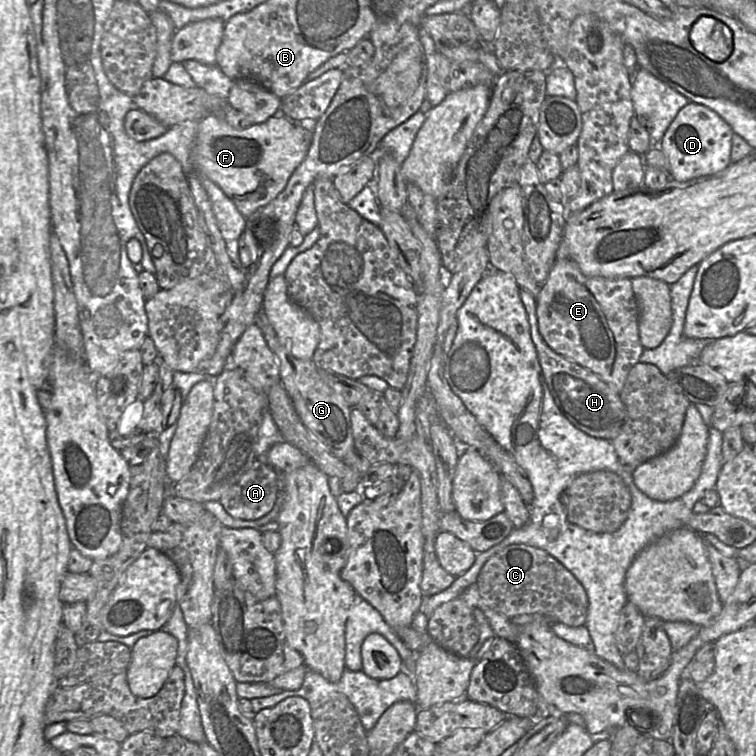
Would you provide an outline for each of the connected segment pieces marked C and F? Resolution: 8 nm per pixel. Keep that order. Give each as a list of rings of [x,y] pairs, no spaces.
[[[512,544],[505,547],[486,561],[476,584],[486,604],[509,619],[522,614],[540,614],[552,622],[571,627],[586,624],[589,600],[585,588],[556,558],[540,548],[527,544]]]
[[[277,114],[263,123],[235,129],[223,116],[208,115],[199,122],[198,134],[191,149],[192,167],[197,175],[216,183],[247,218],[286,187],[308,153],[315,123],[298,123]]]

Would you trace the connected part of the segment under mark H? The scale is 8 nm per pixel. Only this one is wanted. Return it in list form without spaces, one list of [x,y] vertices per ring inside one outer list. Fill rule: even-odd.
[[[520,290],[530,325],[531,338],[537,350],[545,382],[562,414],[584,433],[608,441],[616,438],[626,420],[626,408],[620,394],[613,391],[599,376],[576,362],[553,351],[543,340],[538,329],[536,298],[527,290]]]

